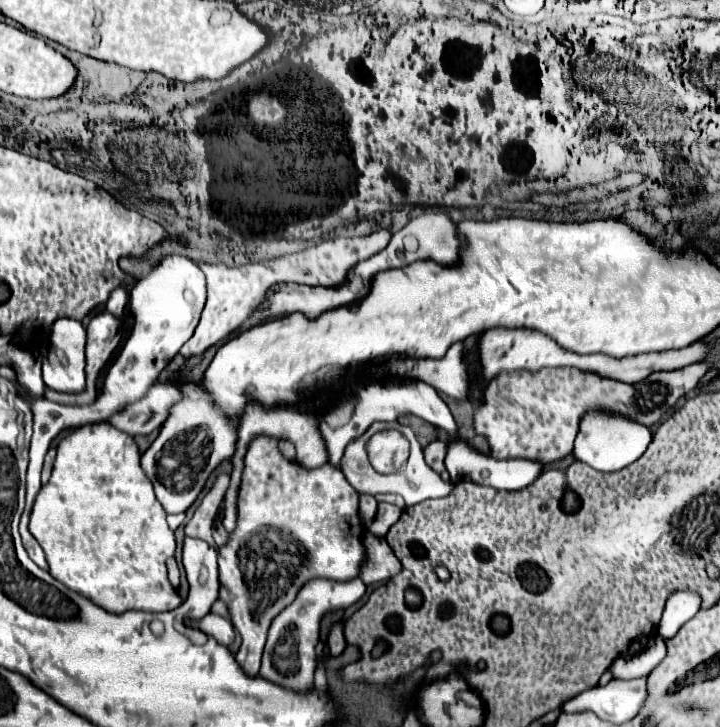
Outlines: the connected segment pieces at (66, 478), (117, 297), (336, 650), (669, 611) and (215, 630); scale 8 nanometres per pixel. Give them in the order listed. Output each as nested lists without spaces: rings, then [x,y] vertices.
[[[97,422],[75,428],[57,444],[51,478],[39,490],[29,520],[29,532],[45,552],[49,574],[73,592],[87,596],[91,602],[115,614],[127,610],[167,612],[183,602],[167,580],[165,568],[165,560],[173,554],[175,536],[167,526],[167,514],[155,498],[153,484],[147,480],[139,458],[141,452],[135,440],[111,424]]]
[[[117,286],[117,288],[109,294],[109,298],[107,298],[107,302],[105,302],[105,308],[107,308],[109,312],[113,312],[115,316],[123,316],[125,306],[127,306],[127,288],[125,288],[125,286]]]
[[[335,622],[329,628],[329,636],[327,636],[327,646],[331,656],[339,656],[345,650],[345,638],[343,638],[343,624]]]
[[[675,592],[669,596],[663,618],[659,622],[659,630],[657,634],[663,638],[673,636],[681,624],[685,624],[687,620],[691,620],[697,612],[699,612],[699,604],[701,598],[693,592]]]
[[[209,612],[207,616],[203,616],[203,618],[197,622],[197,626],[199,626],[207,636],[215,638],[215,640],[217,640],[219,644],[223,644],[223,646],[229,646],[229,644],[233,642],[233,638],[235,638],[233,626],[231,626],[223,616],[213,614],[213,612]]]

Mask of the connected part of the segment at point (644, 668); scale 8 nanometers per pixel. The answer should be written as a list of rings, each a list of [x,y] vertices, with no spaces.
[[[661,638],[651,640],[651,644],[631,658],[619,658],[611,664],[613,680],[631,680],[647,676],[665,658],[665,642]]]

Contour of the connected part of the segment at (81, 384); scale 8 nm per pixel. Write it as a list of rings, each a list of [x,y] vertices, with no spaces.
[[[59,318],[55,324],[51,324],[45,342],[45,346],[49,346],[49,358],[43,360],[43,382],[47,388],[65,394],[79,394],[85,390],[86,335],[83,324],[71,318]]]

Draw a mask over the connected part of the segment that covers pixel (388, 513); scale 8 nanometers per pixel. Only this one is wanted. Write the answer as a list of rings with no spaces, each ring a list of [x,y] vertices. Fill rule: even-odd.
[[[381,502],[379,510],[377,510],[377,514],[373,518],[373,522],[365,524],[365,530],[371,532],[371,534],[375,534],[377,538],[385,536],[387,530],[399,520],[399,516],[401,516],[401,508],[397,508],[393,504],[387,504],[387,502]]]

